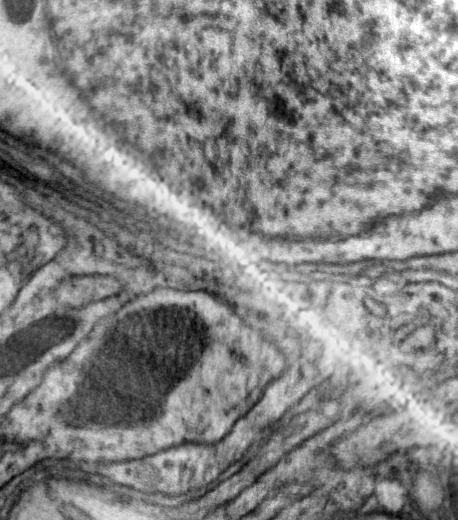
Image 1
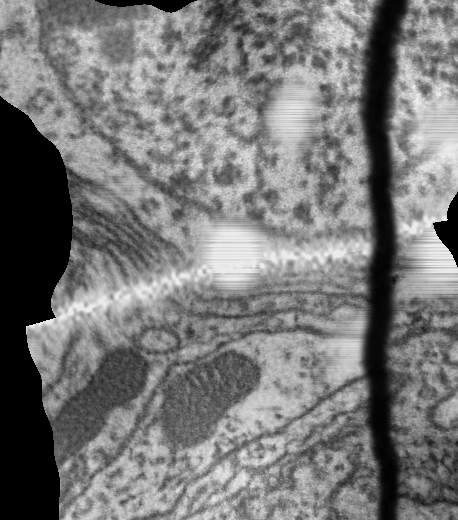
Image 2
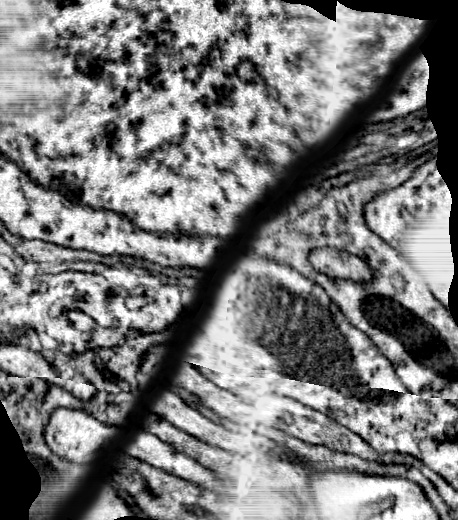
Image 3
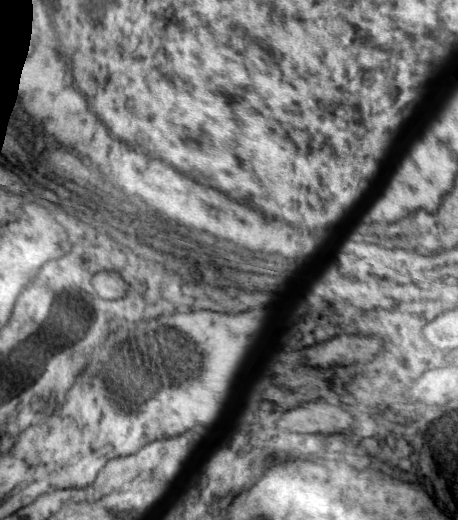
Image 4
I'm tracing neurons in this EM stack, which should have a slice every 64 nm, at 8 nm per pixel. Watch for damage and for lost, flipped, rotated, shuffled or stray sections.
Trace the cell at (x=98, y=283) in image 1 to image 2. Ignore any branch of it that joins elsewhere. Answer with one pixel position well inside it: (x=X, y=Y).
(x=161, y=340)

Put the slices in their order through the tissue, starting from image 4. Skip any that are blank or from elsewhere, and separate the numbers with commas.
4, 2, 3, 1

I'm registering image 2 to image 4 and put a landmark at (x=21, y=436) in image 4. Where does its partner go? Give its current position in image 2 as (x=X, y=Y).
(x=93, y=481)

